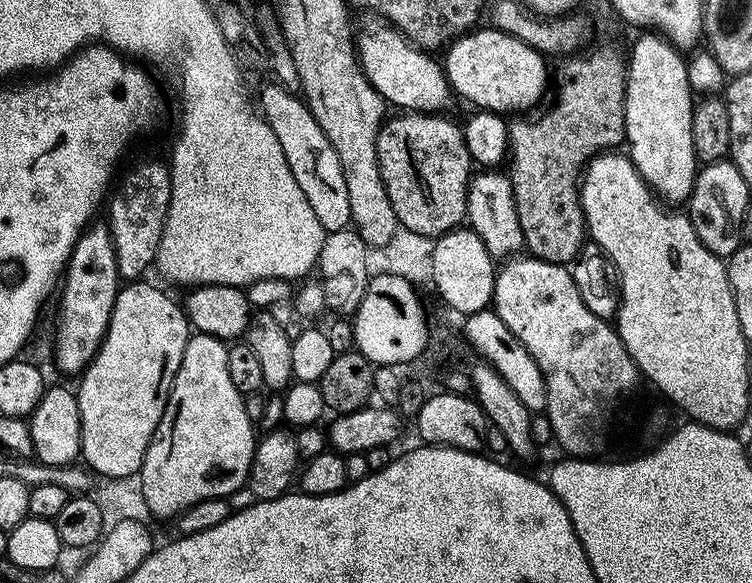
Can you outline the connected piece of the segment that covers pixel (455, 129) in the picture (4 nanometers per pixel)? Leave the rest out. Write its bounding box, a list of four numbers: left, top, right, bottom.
[376,112,474,238]

